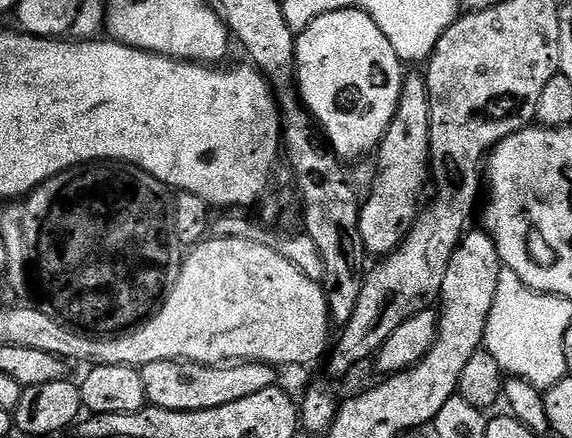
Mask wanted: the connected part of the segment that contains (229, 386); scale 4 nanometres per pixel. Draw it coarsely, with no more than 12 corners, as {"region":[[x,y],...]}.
{"region":[[270,364],[142,368],[147,404],[209,410],[276,387]]}

